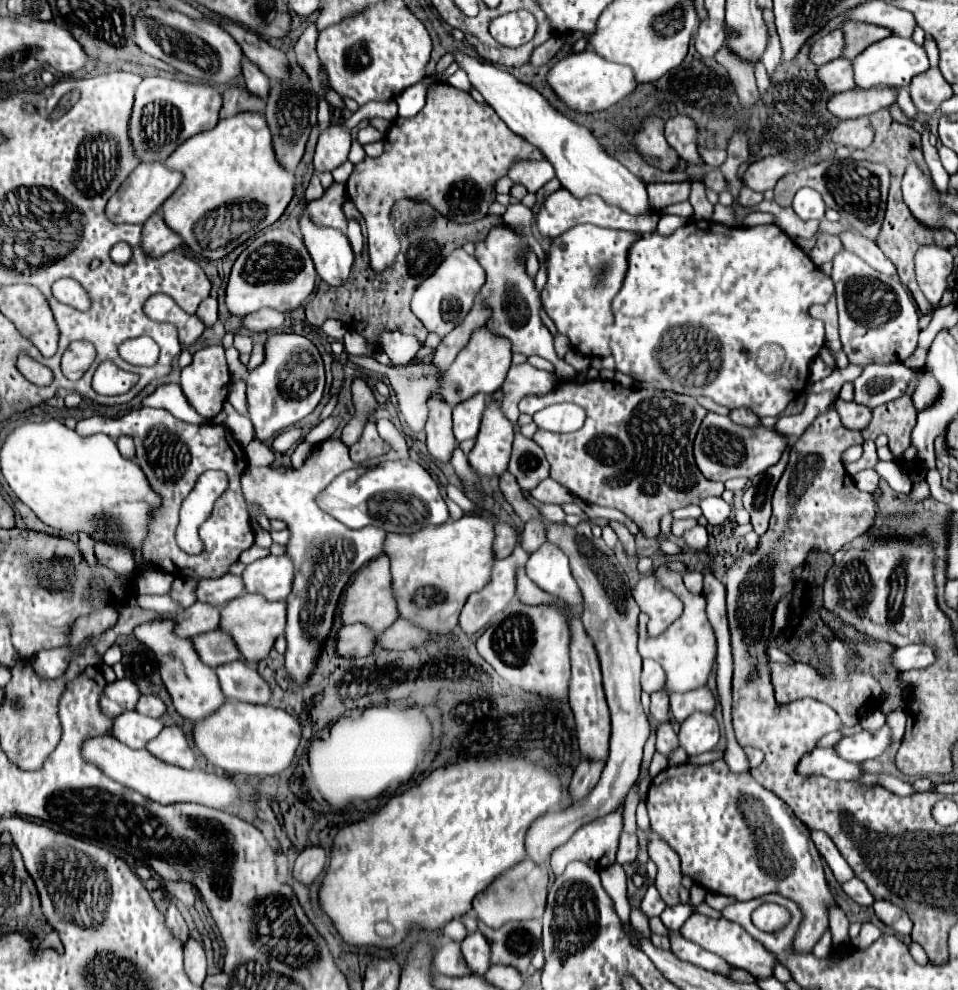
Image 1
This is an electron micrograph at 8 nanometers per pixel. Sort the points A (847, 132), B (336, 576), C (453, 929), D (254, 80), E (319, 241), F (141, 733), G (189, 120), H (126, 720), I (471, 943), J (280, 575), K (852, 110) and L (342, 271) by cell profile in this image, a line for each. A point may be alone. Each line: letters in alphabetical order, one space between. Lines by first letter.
A
B
C
D
E L
F H
G
I
J
K

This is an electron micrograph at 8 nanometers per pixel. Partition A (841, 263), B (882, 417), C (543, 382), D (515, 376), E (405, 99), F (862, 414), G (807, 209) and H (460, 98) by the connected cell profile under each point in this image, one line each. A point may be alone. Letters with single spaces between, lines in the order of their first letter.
A
B
C D
E
F
G
H

